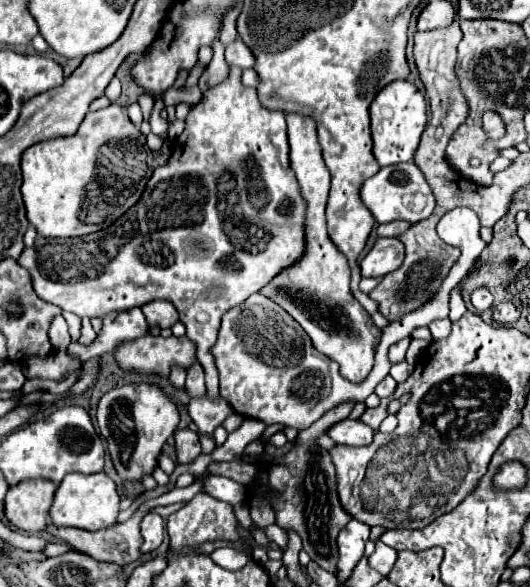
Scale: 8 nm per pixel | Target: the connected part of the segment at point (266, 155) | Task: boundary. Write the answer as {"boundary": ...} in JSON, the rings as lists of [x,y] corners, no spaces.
{"boundary":[[[230,67],[228,79],[222,81],[218,87],[204,93],[202,101],[188,113],[186,129],[174,141],[172,155],[170,155],[168,163],[154,169],[154,175],[150,177],[150,183],[146,183],[146,191],[142,193],[142,199],[138,199],[138,203],[134,207],[130,207],[130,211],[126,211],[126,215],[116,219],[108,229],[98,231],[98,233],[90,233],[90,235],[84,235],[84,237],[72,237],[72,239],[38,237],[36,243],[32,247],[24,247],[22,255],[18,257],[18,263],[22,263],[22,267],[26,267],[30,271],[36,295],[40,299],[44,299],[46,303],[52,303],[52,305],[56,305],[64,311],[70,311],[78,317],[104,317],[110,311],[126,311],[126,309],[132,309],[132,307],[142,307],[142,305],[156,301],[156,299],[172,301],[178,315],[180,315],[180,321],[186,327],[186,335],[198,345],[198,351],[204,353],[204,361],[200,365],[206,371],[207,394],[213,399],[219,397],[219,379],[216,367],[214,367],[214,359],[210,355],[210,347],[216,343],[216,335],[218,335],[222,315],[228,309],[236,307],[238,303],[246,301],[260,287],[270,283],[270,279],[274,275],[278,275],[284,267],[290,267],[294,261],[298,261],[298,257],[304,251],[304,211],[306,211],[306,203],[300,197],[300,189],[298,189],[294,171],[290,169],[290,161],[288,161],[288,139],[286,139],[284,113],[264,109],[260,105],[258,97],[256,97],[256,89],[244,87],[240,83],[240,73],[242,73],[242,69]]]}

